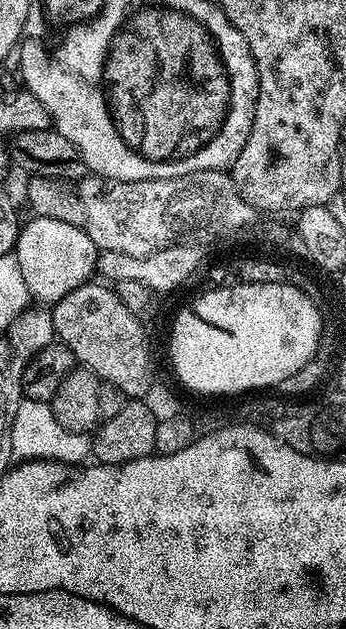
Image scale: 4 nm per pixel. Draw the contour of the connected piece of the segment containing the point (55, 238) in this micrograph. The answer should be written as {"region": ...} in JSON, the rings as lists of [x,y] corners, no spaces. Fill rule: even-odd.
{"region":[[[34,217],[31,220],[27,227],[25,224],[18,232],[16,256],[31,296],[53,305],[72,293],[72,289],[91,282],[100,252],[83,228],[55,219]]]}

